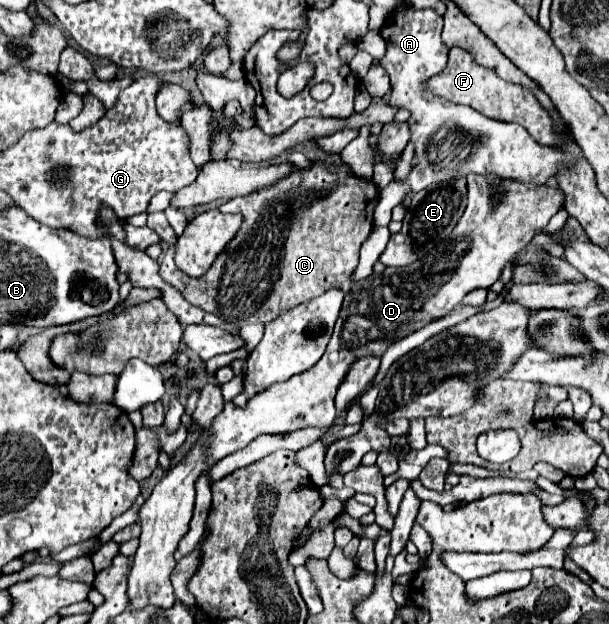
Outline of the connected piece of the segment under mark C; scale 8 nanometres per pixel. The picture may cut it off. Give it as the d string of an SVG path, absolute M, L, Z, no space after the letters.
M316 162L312 168L300 168L288 180L280 180L272 188L264 188L260 192L228 200L220 206L222 212L240 212L244 216L244 224L238 232L238 238L250 240L260 238L260 244L228 244L212 268L200 276L190 278L184 276L172 260L172 248L176 250L177 237L172 226L166 220L164 212L148 214L148 228L152 228L162 240L168 242L170 250L160 262L160 276L164 282L172 284L190 304L198 308L210 308L212 314L218 318L232 322L232 324L248 324L248 322L268 322L280 316L286 310L292 310L304 302L310 302L324 294L330 288L338 288L348 292L352 286L352 274L358 266L360 246L368 238L374 226L374 206L378 200L378 190L370 180L362 180L352 174L348 166L330 166Z

